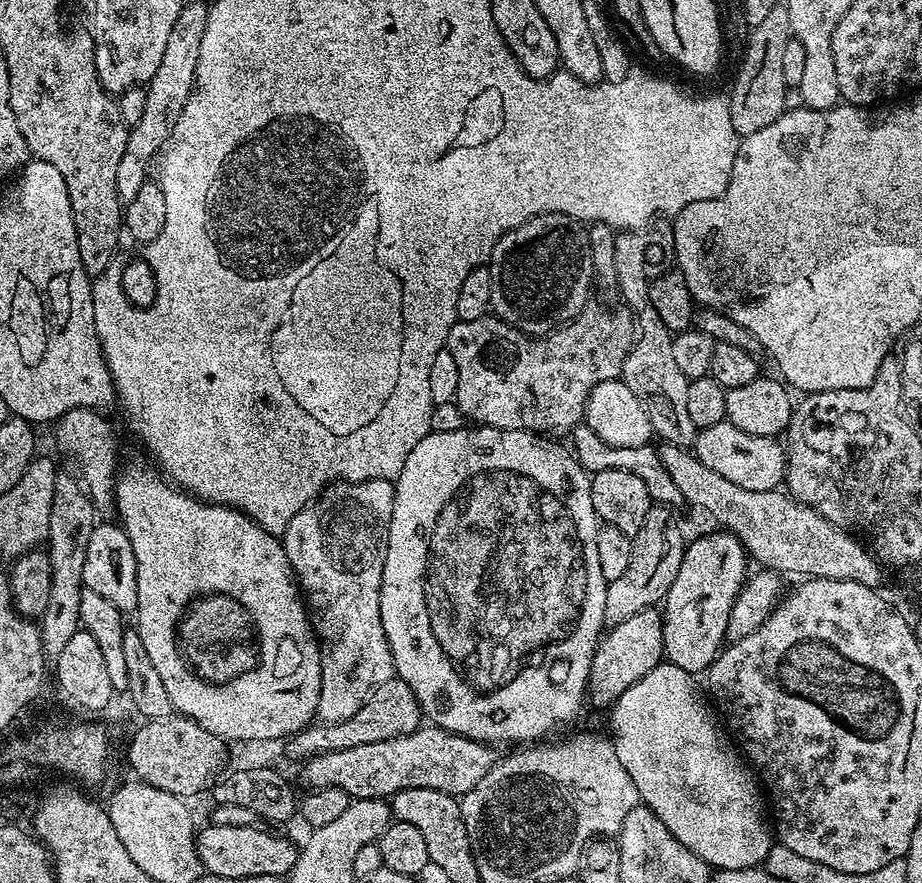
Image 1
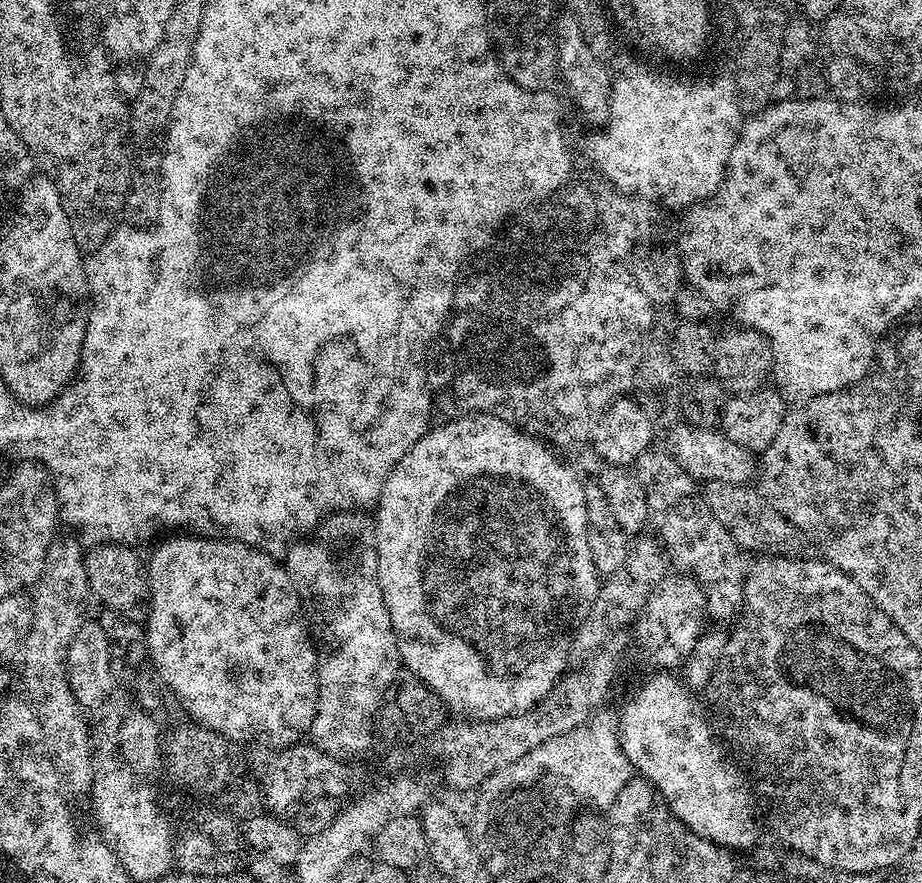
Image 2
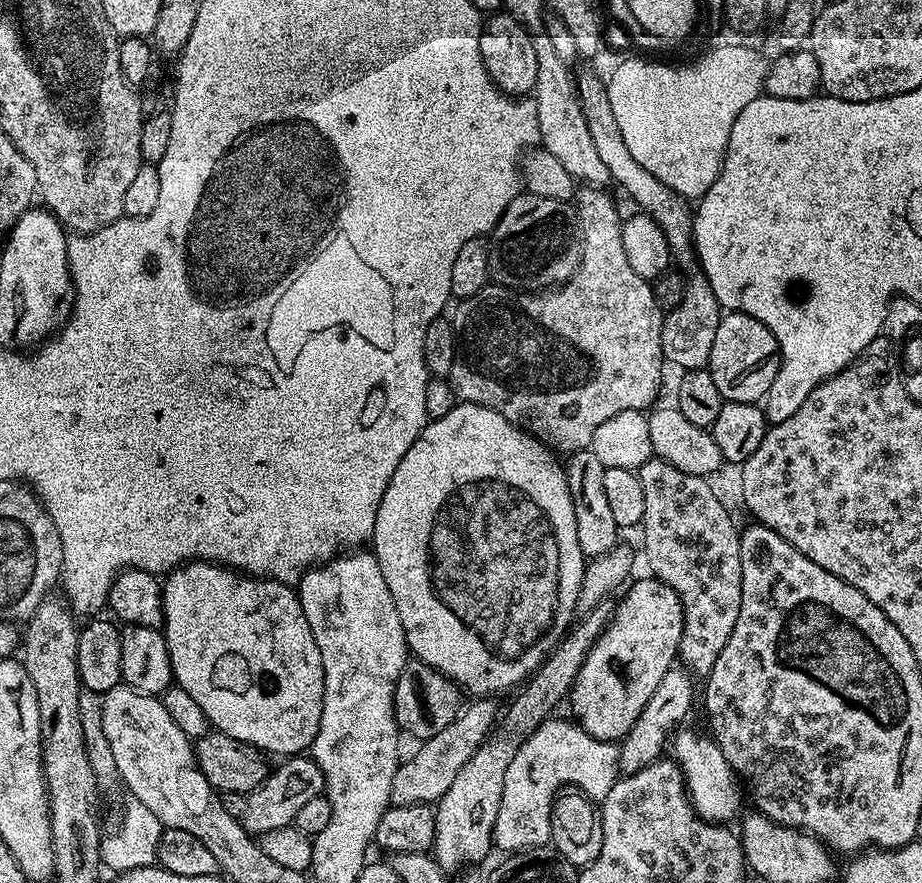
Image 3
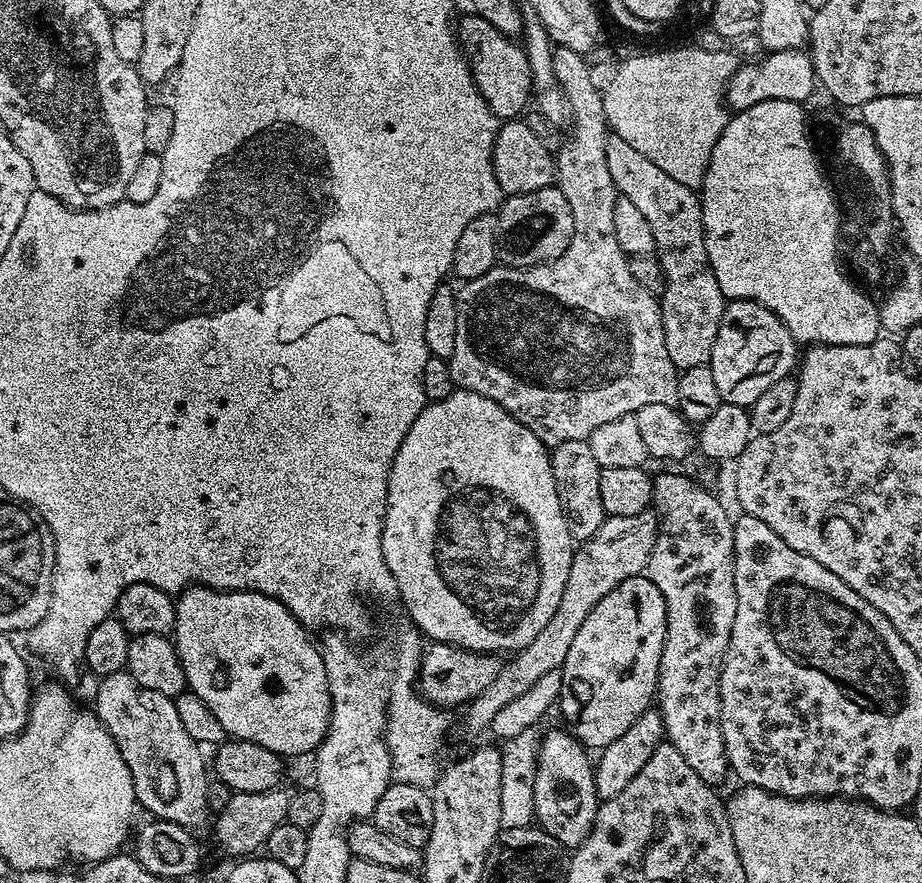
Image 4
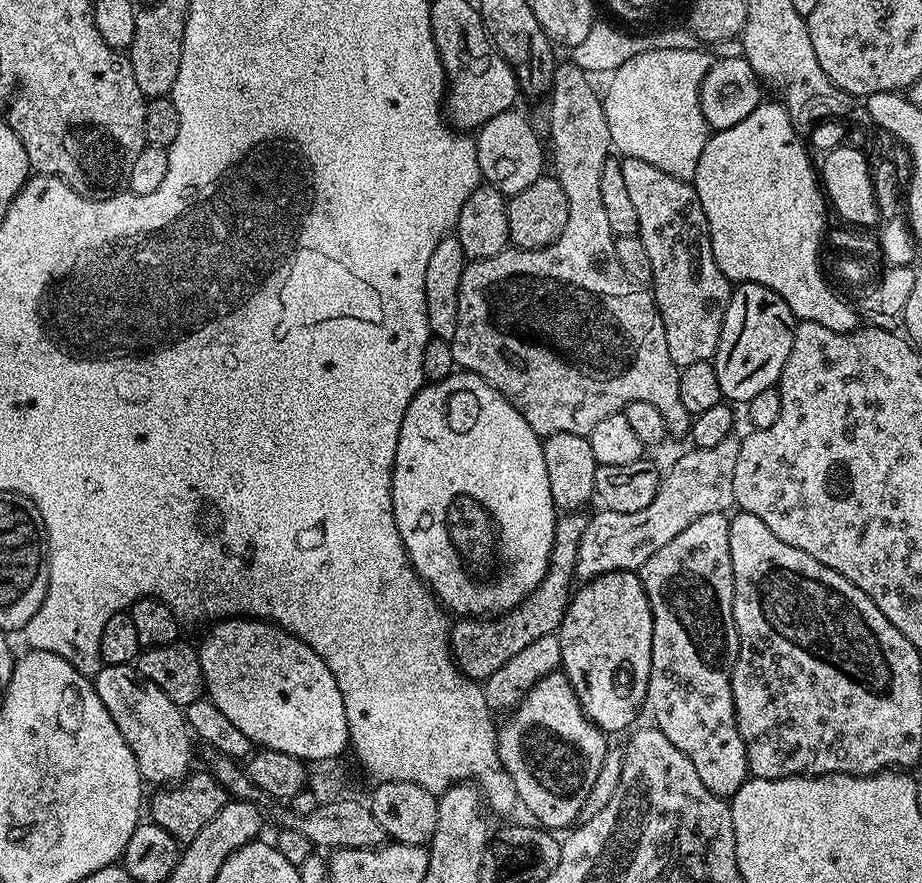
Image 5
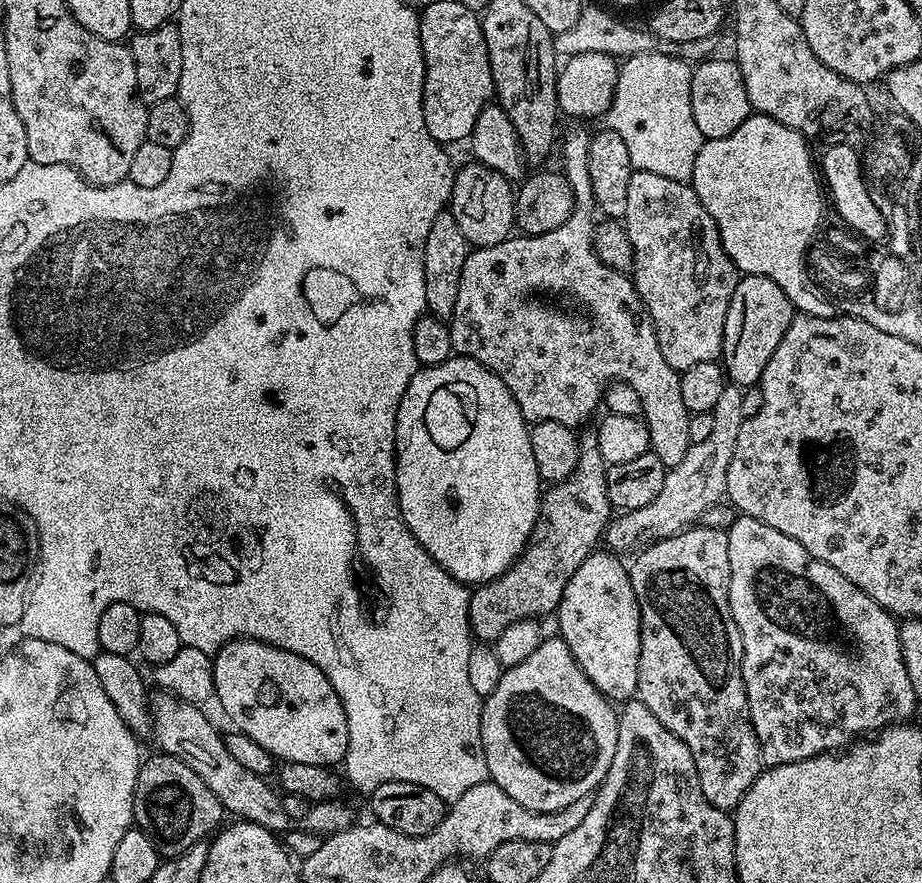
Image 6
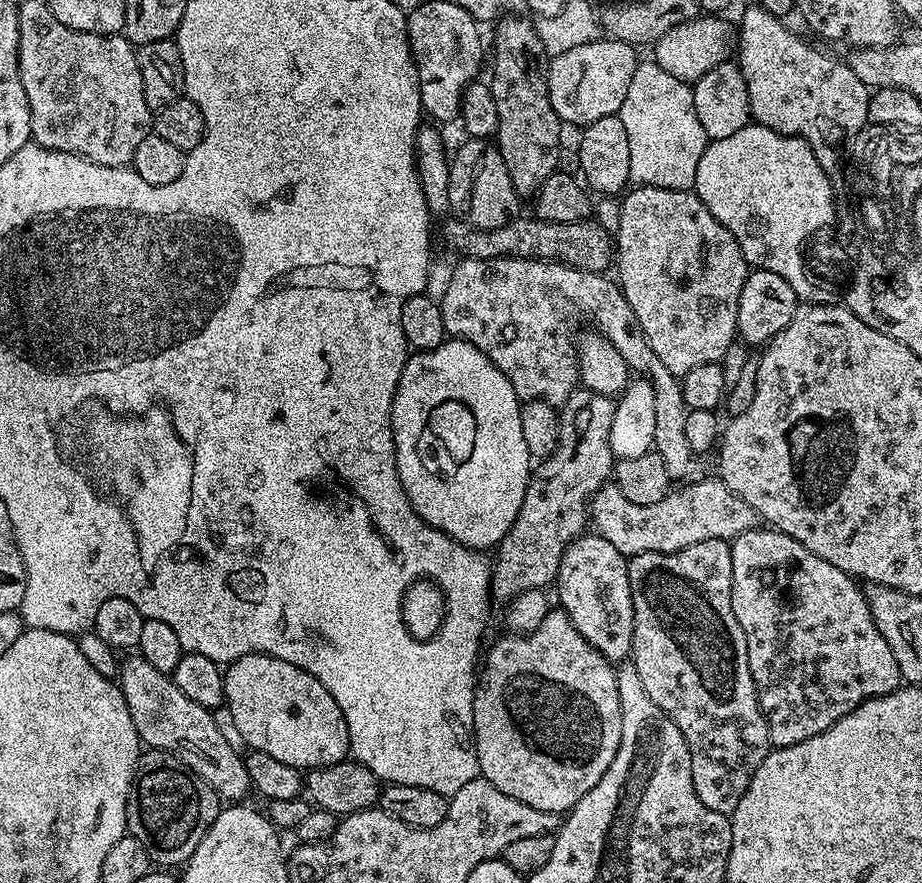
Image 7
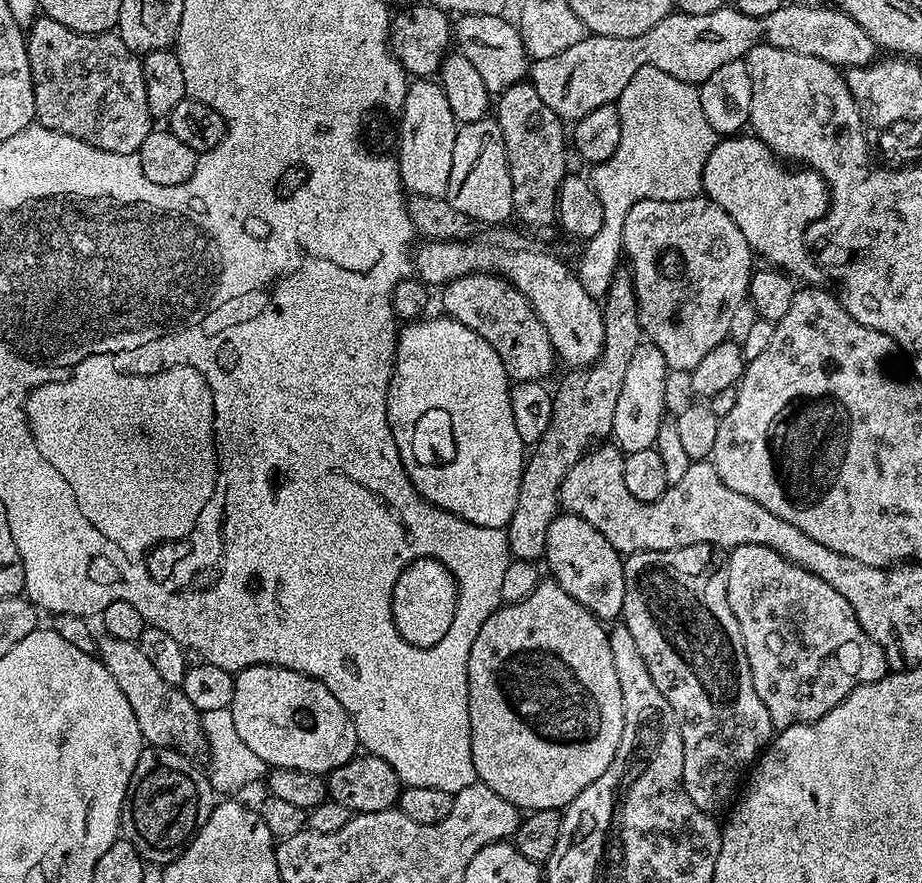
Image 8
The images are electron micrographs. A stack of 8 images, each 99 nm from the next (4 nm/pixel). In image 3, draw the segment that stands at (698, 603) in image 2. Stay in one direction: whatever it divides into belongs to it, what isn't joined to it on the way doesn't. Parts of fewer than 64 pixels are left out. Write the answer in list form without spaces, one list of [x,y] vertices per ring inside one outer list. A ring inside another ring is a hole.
[[[655,578],[648,580],[633,579],[627,585],[628,593],[615,605],[612,619],[604,628],[604,632],[592,643],[592,649],[586,654],[582,666],[578,670],[576,680],[570,691],[570,704],[575,723],[579,724],[586,734],[599,740],[619,742],[634,726],[638,714],[650,700],[650,694],[658,690],[658,682],[666,678],[666,674],[677,663],[684,629],[684,607],[674,590]]]

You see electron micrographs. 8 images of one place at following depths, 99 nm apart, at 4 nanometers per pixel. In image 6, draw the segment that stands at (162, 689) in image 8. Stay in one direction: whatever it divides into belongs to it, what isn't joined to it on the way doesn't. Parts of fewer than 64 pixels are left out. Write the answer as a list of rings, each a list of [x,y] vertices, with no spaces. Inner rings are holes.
[[[157,691],[155,695],[150,700],[150,732],[151,735],[156,735],[156,744],[160,747],[157,749],[163,755],[178,758],[183,764],[190,766],[190,770],[194,770],[194,774],[198,774],[198,778],[202,778],[202,782],[210,786],[214,798],[218,798],[225,813],[232,815],[233,812],[236,815],[233,817],[251,820],[253,824],[277,834],[287,833],[294,821],[283,809],[281,793],[275,787],[272,789],[265,777],[245,770],[230,755],[230,750],[226,750],[224,745],[222,732],[208,721],[205,709],[171,696],[169,692]]]

